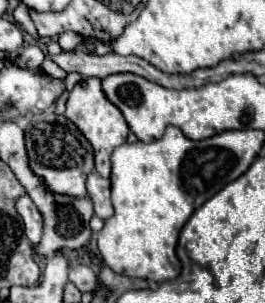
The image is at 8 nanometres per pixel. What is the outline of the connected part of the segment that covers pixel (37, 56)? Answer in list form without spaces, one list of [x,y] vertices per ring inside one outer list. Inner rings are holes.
[[[26,46],[26,48],[22,48],[22,56],[18,58],[16,64],[36,70],[36,68],[40,68],[42,60],[44,60],[44,52],[38,46]]]

